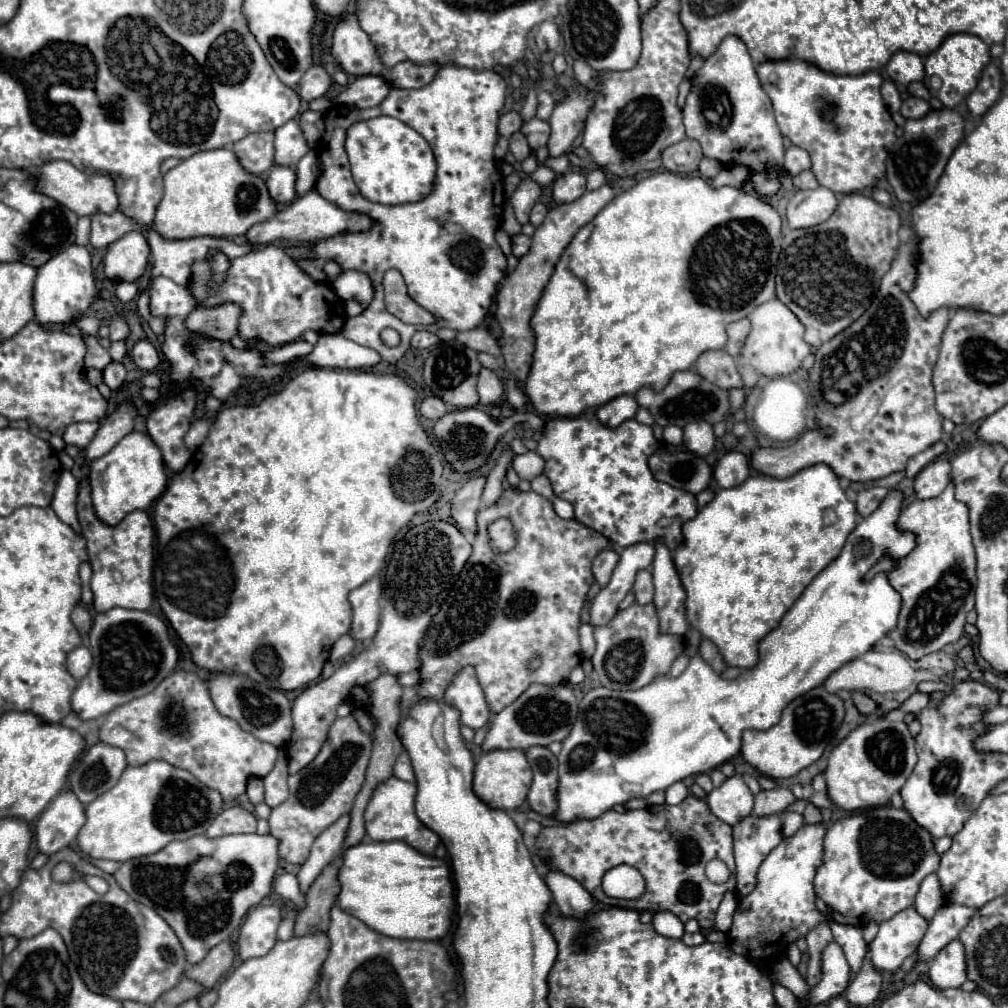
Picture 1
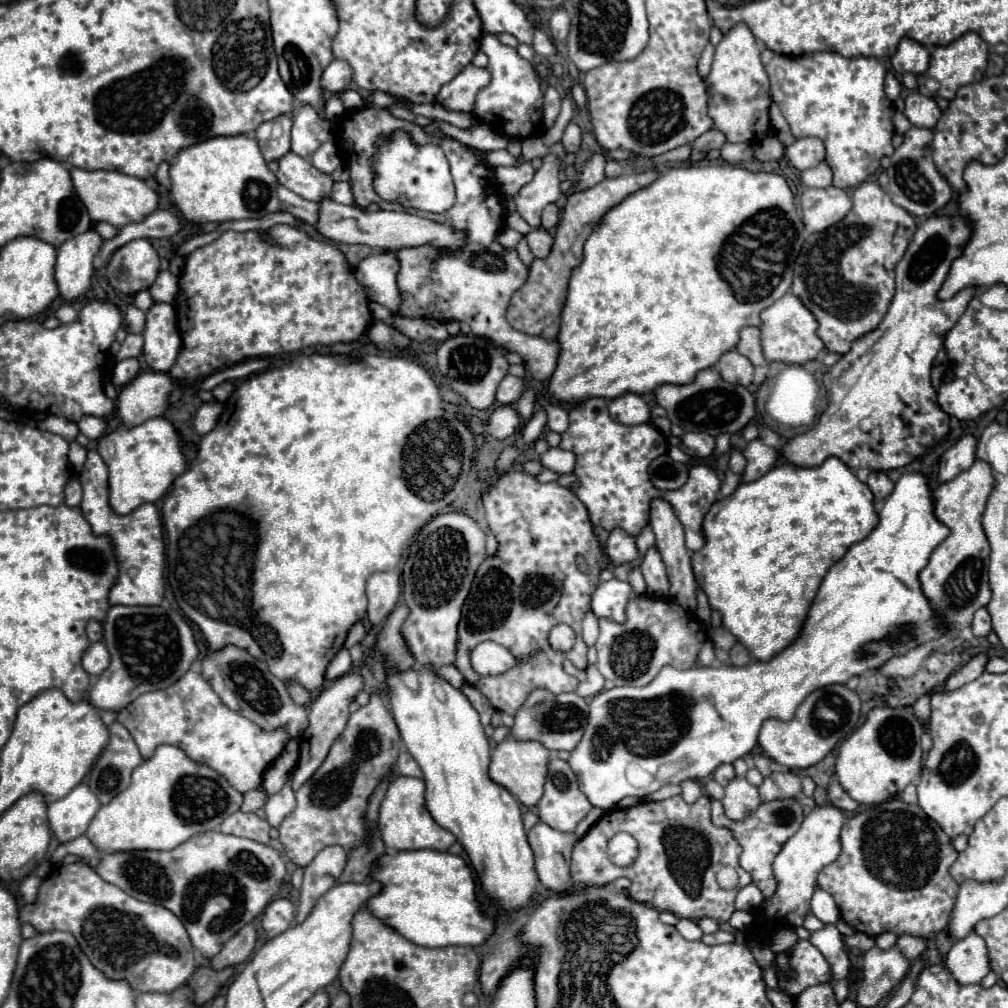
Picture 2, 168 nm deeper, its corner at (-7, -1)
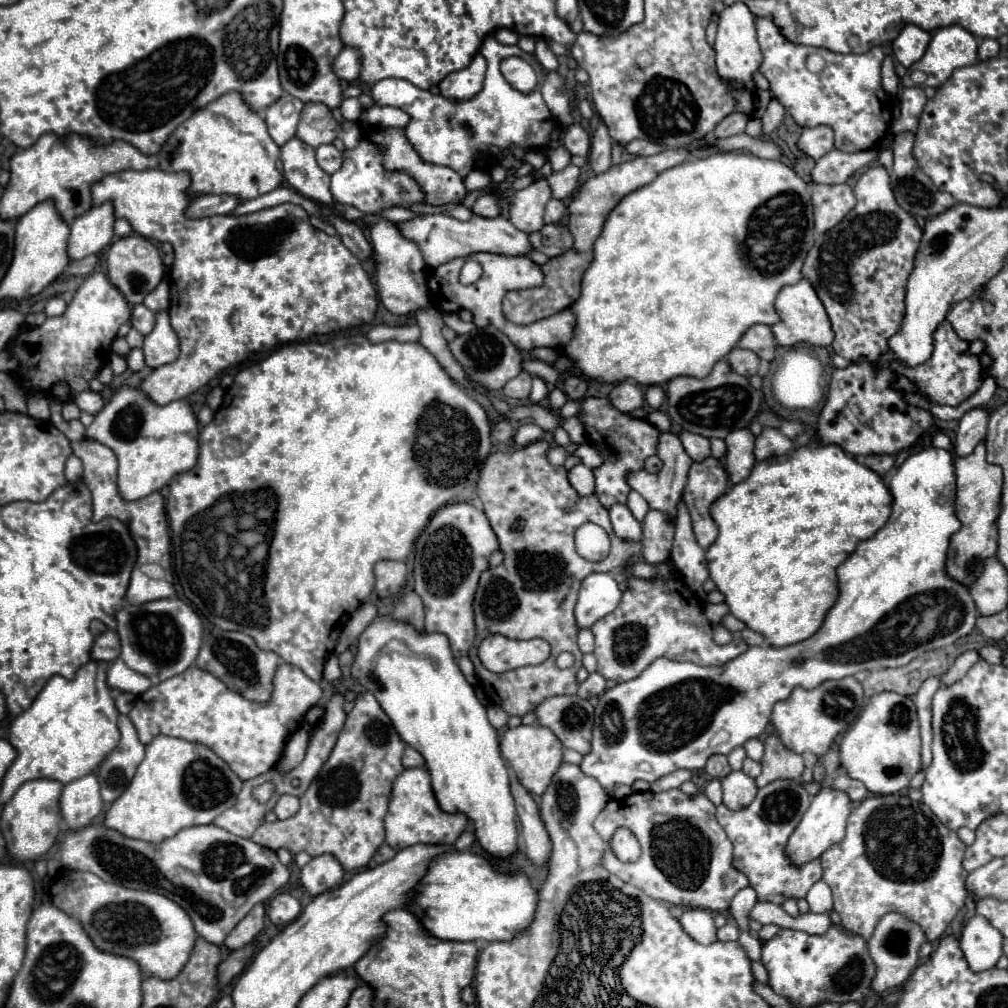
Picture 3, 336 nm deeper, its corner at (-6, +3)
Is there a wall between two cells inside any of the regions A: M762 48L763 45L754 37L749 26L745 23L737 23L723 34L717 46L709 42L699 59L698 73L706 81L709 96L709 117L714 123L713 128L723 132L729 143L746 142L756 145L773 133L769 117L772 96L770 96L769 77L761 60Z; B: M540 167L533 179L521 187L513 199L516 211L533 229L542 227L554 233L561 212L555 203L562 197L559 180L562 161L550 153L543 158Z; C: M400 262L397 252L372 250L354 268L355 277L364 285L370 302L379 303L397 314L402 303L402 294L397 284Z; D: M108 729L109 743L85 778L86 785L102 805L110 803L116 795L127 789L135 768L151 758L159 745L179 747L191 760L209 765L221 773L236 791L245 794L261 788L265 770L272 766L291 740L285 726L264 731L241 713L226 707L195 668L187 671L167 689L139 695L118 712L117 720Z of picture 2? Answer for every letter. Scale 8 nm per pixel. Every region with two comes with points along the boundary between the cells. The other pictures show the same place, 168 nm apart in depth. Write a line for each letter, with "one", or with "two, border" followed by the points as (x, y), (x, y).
A: two, border (716, 46), (709, 72), (705, 78)
B: two, border (554, 204), (549, 203), (541, 211), (541, 226)
C: one
D: two, border (117, 719), (132, 736), (143, 760)

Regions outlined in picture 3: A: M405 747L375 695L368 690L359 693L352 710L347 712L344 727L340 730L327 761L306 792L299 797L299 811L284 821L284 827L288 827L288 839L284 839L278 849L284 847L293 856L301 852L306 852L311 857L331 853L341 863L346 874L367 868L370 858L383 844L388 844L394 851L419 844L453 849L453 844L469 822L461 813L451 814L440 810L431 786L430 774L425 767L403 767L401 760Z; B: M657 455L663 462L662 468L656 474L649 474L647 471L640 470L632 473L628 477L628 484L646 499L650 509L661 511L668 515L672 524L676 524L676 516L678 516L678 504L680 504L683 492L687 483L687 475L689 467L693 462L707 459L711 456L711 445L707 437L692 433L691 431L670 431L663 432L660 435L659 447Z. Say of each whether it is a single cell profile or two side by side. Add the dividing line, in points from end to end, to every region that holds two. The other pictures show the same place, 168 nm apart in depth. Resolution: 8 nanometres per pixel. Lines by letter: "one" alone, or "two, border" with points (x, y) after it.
A: two, border (405, 769), (393, 781), (391, 786), (387, 810), (383, 819), (385, 843)
B: two, border (676, 431), (676, 437), (680, 441), (685, 453), (693, 461)

